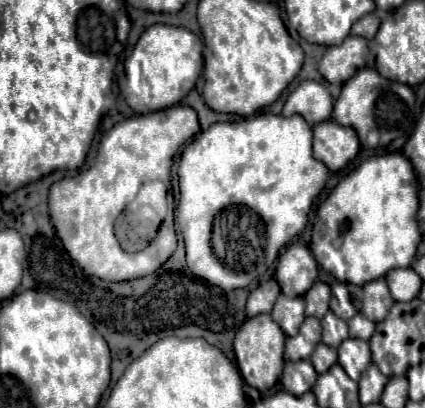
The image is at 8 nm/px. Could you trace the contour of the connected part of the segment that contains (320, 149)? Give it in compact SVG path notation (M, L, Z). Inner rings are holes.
M328 119L314 127L314 155L330 171L338 171L358 155L360 143L352 127L340 127Z

